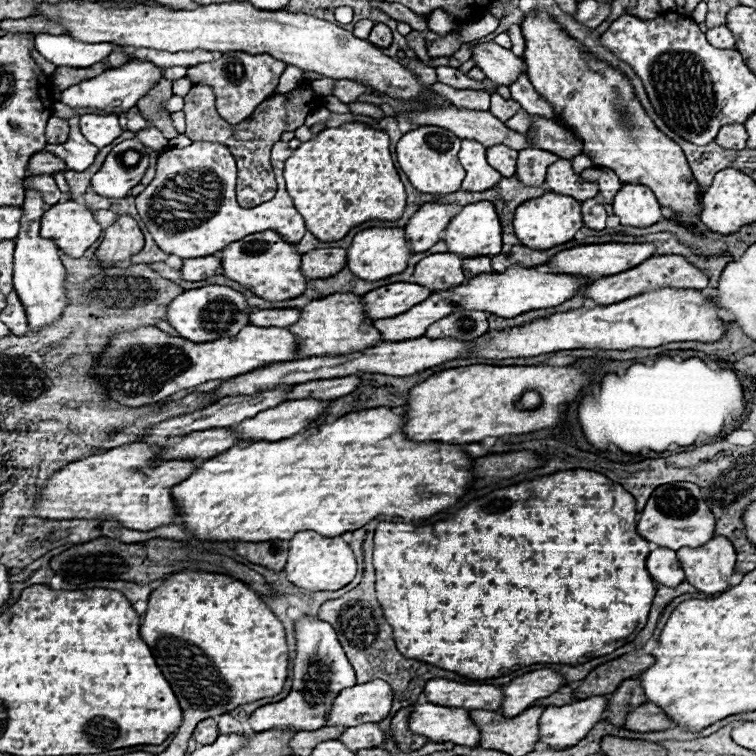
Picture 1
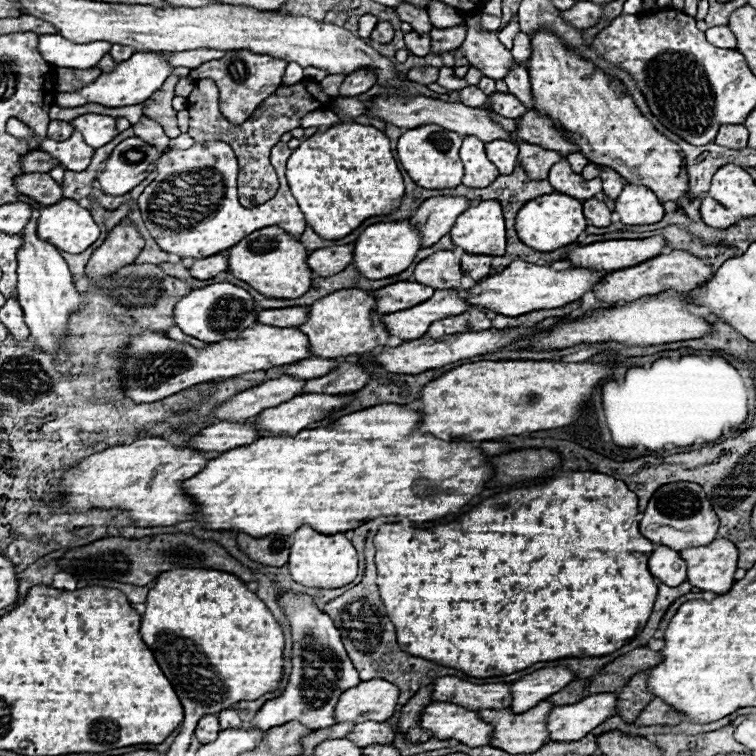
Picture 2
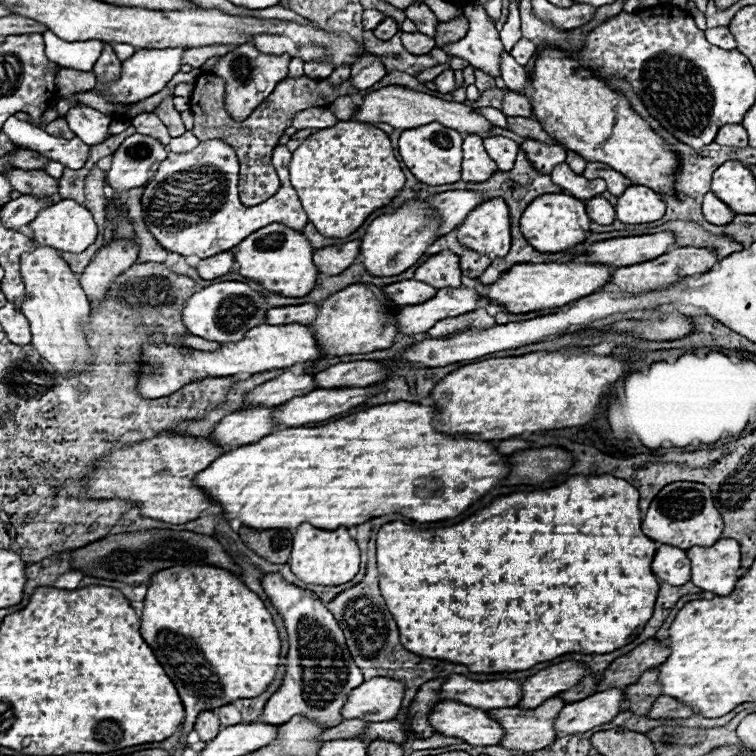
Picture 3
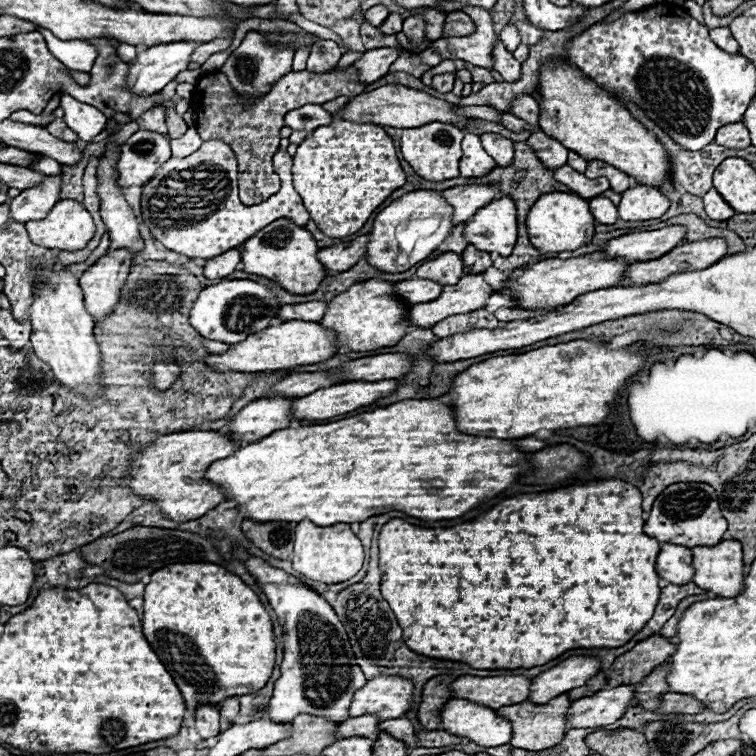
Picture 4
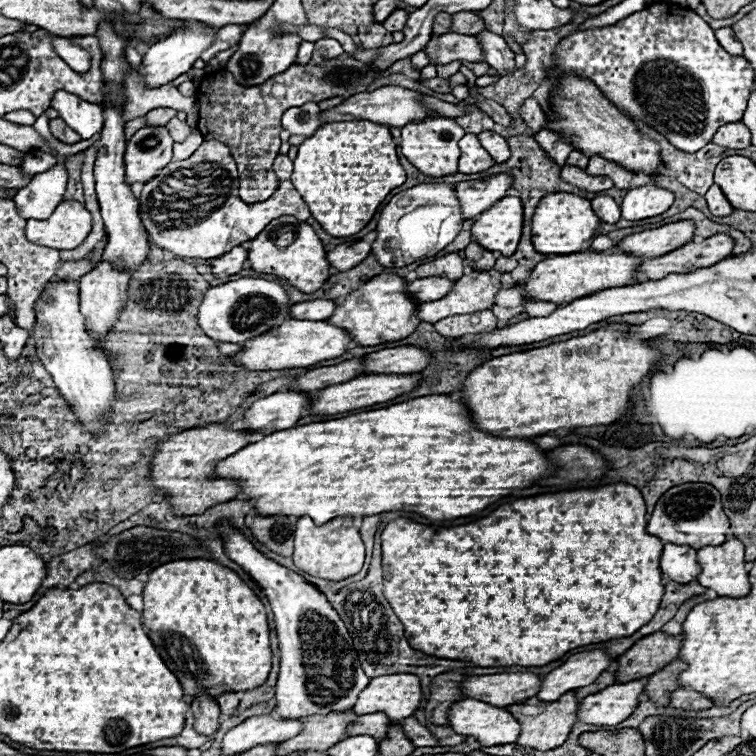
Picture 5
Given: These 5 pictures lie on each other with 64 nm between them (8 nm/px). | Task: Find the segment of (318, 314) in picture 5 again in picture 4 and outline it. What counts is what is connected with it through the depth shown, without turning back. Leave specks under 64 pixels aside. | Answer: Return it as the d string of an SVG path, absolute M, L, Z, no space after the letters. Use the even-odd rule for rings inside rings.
M314 300L314 302L304 302L304 304L286 304L278 310L280 320L304 320L304 322L320 322L328 310L326 302Z

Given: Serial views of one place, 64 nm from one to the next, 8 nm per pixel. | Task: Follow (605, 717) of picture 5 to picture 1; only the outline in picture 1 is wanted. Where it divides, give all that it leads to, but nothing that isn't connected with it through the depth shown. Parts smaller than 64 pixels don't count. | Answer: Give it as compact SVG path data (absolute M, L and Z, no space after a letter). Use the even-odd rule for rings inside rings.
M592 696L574 704L566 704L568 710L544 710L540 718L540 742L548 748L568 748L568 744L576 744L582 740L604 716L608 710L608 696Z

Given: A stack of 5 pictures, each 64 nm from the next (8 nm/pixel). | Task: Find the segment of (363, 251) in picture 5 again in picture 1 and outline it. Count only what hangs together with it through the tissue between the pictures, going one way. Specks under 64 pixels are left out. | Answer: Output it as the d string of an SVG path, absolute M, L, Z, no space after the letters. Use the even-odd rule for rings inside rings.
M318 248L302 256L302 272L312 278L334 276L346 266L346 248Z

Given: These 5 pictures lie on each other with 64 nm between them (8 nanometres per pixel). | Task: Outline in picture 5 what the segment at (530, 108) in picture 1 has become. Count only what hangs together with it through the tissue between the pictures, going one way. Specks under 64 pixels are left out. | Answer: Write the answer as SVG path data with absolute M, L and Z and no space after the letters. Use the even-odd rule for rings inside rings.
M482 30L476 34L476 38L480 40L480 46L482 46L482 52L484 52L484 60L496 68L498 72L514 72L514 52L508 48L508 44L504 42L502 36L494 34L494 32L488 32L488 30Z

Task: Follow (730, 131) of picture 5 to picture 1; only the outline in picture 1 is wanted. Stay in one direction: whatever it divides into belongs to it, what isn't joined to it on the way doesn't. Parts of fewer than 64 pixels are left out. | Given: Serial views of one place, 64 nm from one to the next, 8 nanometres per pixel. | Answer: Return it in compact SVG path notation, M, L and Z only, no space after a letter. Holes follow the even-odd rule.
M726 124L720 128L718 136L716 136L716 144L720 144L722 148L744 148L746 146L746 140L748 140L748 132L742 124Z

